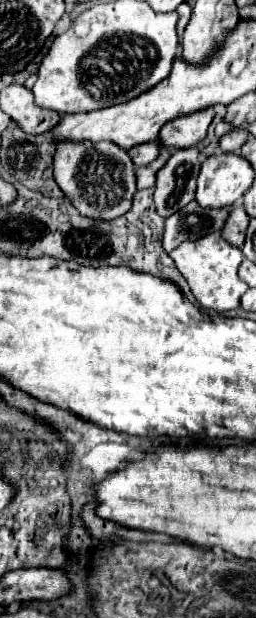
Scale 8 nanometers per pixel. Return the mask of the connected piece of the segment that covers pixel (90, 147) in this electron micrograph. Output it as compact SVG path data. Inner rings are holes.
M56 141L54 179L72 205L92 219L116 219L124 215L132 207L132 195L136 193L134 165L128 153L110 141Z

